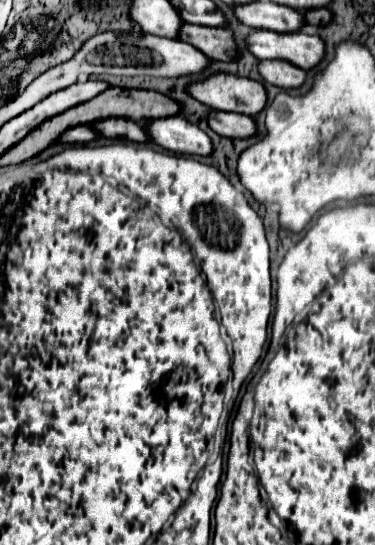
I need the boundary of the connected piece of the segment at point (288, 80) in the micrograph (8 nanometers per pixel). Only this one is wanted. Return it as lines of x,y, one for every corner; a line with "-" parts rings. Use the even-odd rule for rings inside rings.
262,60
260,74
268,84
274,84
274,86
284,88
284,90
300,88
306,80
304,70
296,68
294,64
284,62
284,60

